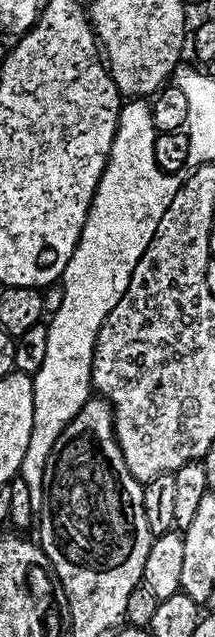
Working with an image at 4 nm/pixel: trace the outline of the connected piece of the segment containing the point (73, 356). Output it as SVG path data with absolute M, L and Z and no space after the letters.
M128 99L121 104L120 118L116 124L116 134L114 135L114 143L110 147L110 155L106 167L102 171L102 179L98 179L98 187L94 191L94 199L90 203L90 211L86 215L86 223L82 227L82 235L76 244L74 255L70 255L70 263L66 263L64 268L64 276L62 278L62 286L64 290L60 293L60 306L56 309L52 321L47 322L48 334L50 340L46 346L46 360L42 363L42 367L32 377L32 394L34 395L34 427L30 431L30 447L26 447L26 455L20 464L18 474L19 480L26 483L26 487L30 487L30 503L34 507L44 504L44 472L46 471L46 459L50 455L50 451L54 447L54 443L58 439L58 435L62 435L62 431L66 427L66 423L70 423L70 419L74 419L74 415L78 415L78 411L90 399L93 392L92 387L92 360L94 359L94 347L98 339L98 331L102 327L102 323L106 319L106 315L110 315L110 311L114 311L114 307L118 303L118 299L122 299L122 295L126 291L126 287L130 283L130 275L134 271L134 267L138 267L138 259L142 259L142 255L146 251L146 247L150 247L150 239L154 239L154 231L158 231L158 223L162 223L162 215L166 215L166 207L170 207L170 199L174 199L174 195L180 189L181 178L174 173L164 173L158 167L158 163L154 159L154 139L156 138L156 128L152 122L152 106L144 99Z

